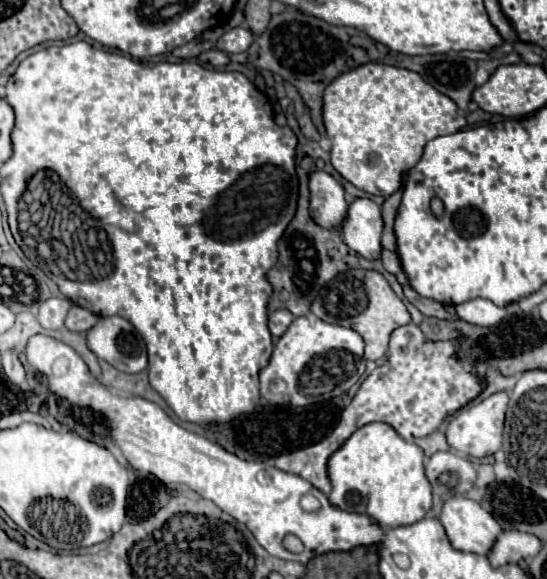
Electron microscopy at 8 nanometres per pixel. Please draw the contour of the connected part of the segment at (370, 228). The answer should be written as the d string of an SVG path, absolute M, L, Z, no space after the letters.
M353 199L347 207L347 217L339 227L339 233L343 235L343 241L361 257L379 259L383 233L379 205L371 199Z

